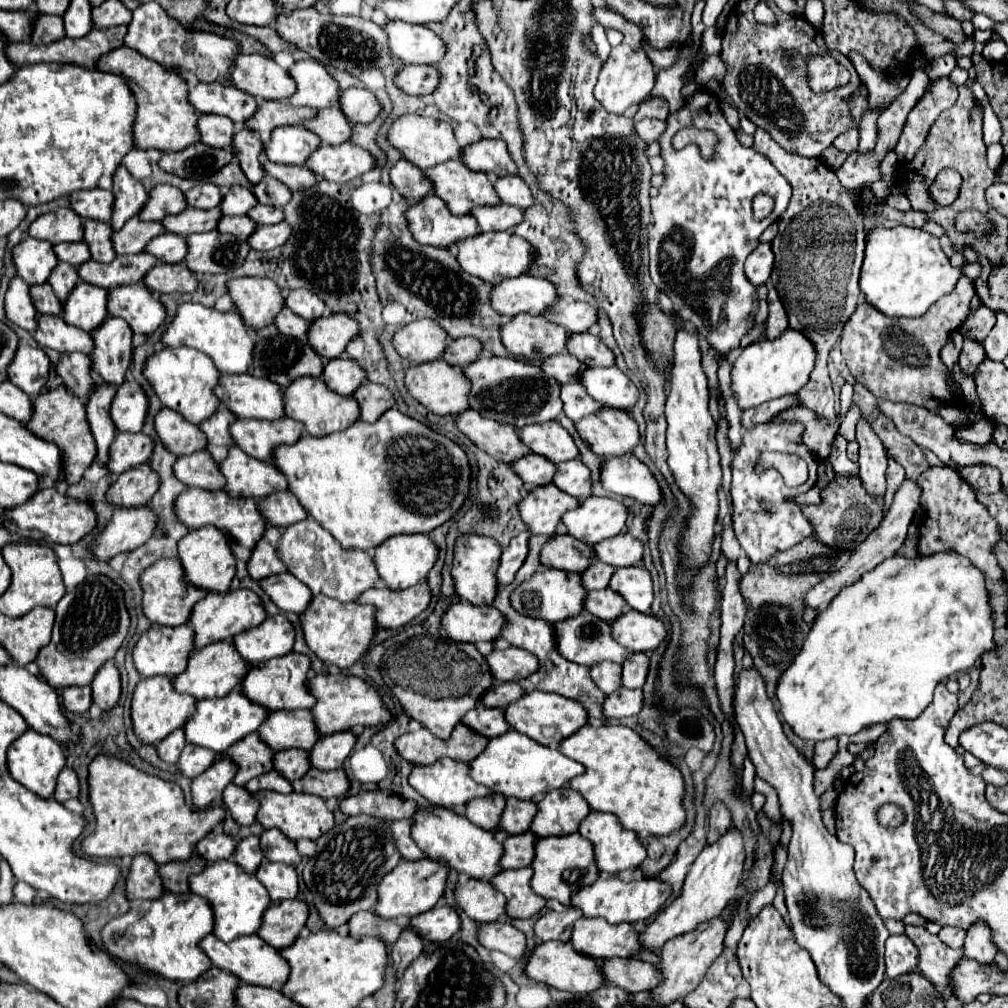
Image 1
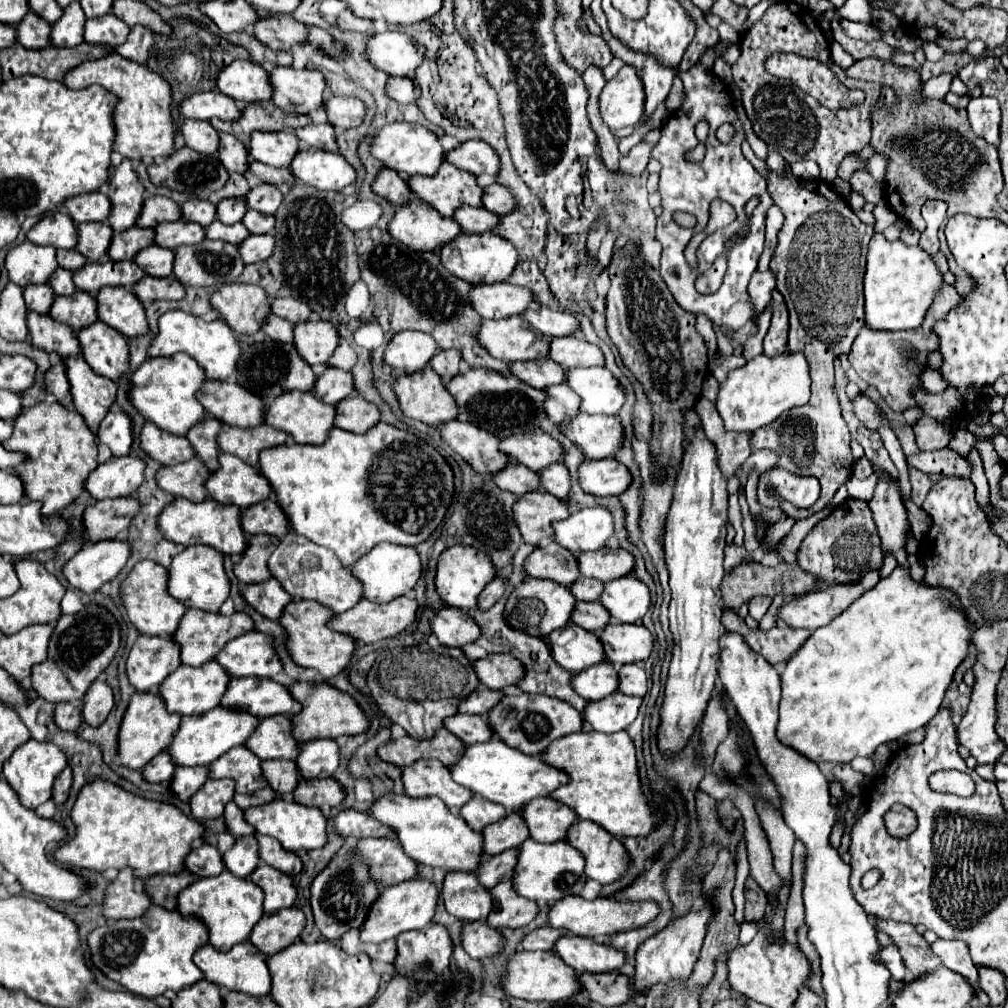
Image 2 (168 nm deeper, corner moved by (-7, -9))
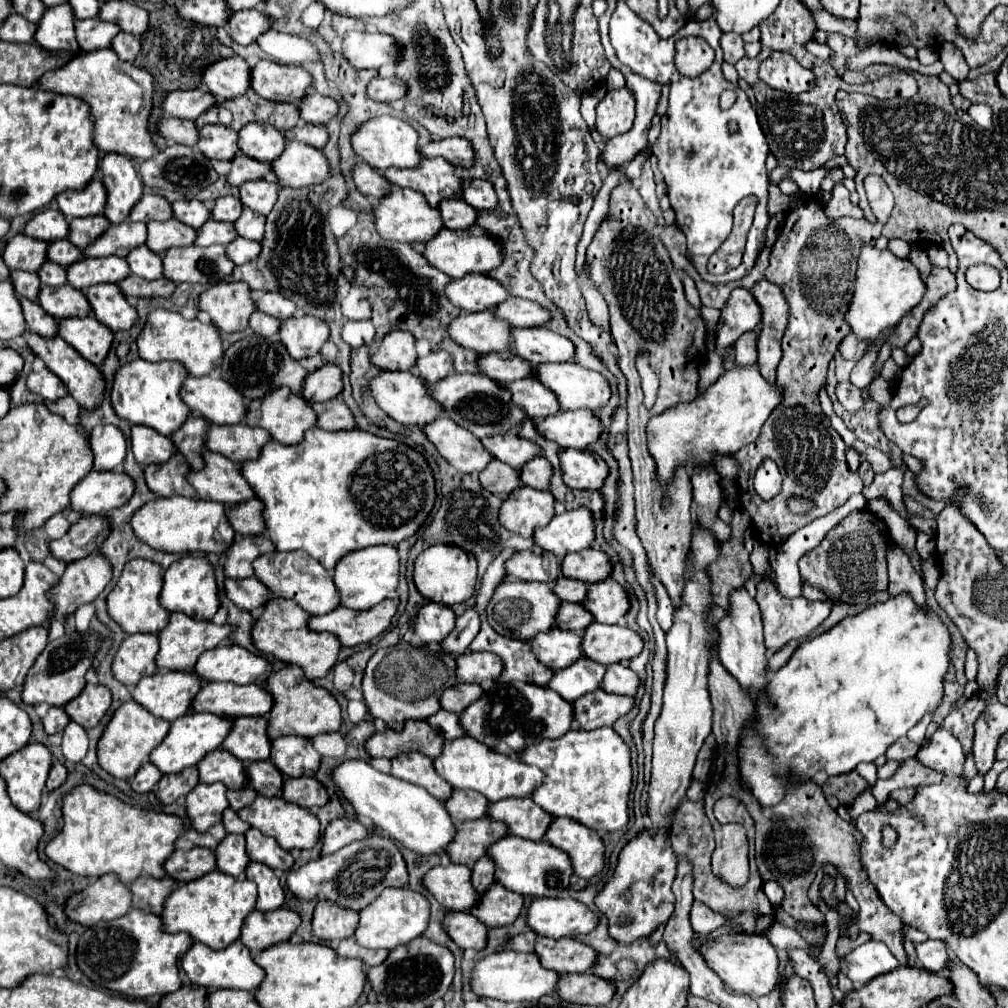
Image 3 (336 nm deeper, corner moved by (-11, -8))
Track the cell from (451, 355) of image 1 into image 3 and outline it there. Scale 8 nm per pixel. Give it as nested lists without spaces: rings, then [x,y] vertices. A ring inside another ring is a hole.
[[[437,350],[437,352],[431,352],[429,356],[419,358],[417,370],[429,384],[435,384],[453,372],[453,358],[447,350]]]

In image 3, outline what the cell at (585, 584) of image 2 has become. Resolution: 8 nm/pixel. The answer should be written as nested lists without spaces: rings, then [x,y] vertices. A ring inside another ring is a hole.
[[[559,578],[553,590],[565,602],[583,602],[583,598],[587,596],[587,584],[571,578]]]

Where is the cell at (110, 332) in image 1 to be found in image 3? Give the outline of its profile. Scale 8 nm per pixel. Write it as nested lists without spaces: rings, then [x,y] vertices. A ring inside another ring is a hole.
[[[93,316],[59,320],[59,336],[95,366],[107,358],[113,342],[113,332]]]

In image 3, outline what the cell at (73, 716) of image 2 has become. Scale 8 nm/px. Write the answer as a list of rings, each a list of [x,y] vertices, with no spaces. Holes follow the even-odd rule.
[[[49,708],[47,716],[43,718],[43,726],[47,734],[55,734],[59,730],[63,730],[71,720],[67,718],[67,712],[63,708]]]

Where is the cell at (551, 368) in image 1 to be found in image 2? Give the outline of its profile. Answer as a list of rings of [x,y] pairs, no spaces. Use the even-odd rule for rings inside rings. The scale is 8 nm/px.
[[[533,359],[525,363],[511,363],[509,373],[519,379],[521,383],[527,383],[529,387],[543,389],[549,385],[563,383],[565,371],[561,367],[555,367],[551,359]]]

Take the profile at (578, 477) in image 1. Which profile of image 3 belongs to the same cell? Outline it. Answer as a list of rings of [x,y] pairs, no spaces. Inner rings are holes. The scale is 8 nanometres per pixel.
[[[533,458],[521,468],[523,486],[531,486],[537,490],[547,490],[553,478],[553,466],[545,458]]]

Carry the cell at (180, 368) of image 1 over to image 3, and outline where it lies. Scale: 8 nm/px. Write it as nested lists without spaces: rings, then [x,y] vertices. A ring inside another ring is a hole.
[[[141,358],[127,362],[115,374],[115,384],[111,392],[113,408],[121,418],[127,418],[131,424],[143,424],[155,428],[163,436],[171,436],[191,414],[189,406],[179,398],[179,390],[183,388],[187,376],[187,368],[179,362],[147,362]]]

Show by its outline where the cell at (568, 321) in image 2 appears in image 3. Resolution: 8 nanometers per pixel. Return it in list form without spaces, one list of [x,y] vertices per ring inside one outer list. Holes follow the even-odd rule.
[[[511,296],[507,302],[499,304],[495,308],[495,316],[501,320],[507,320],[507,322],[511,322],[511,326],[519,326],[519,328],[531,328],[533,324],[545,326],[547,322],[551,322],[549,310],[543,310],[543,306],[539,306],[537,302],[531,302],[525,298],[515,298],[515,296]]]

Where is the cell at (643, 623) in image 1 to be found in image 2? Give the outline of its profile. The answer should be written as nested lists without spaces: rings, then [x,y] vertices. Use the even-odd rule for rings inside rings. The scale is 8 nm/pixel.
[[[609,623],[601,631],[599,641],[603,643],[605,659],[613,659],[609,663],[645,661],[653,651],[653,637],[641,623]]]

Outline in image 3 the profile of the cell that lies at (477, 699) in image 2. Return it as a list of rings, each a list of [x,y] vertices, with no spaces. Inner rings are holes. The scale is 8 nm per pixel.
[[[459,682],[453,688],[447,688],[441,696],[441,706],[443,710],[449,712],[457,712],[461,714],[471,702],[475,702],[475,698],[479,698],[479,694],[483,694],[483,688],[479,684],[467,684],[467,682]]]

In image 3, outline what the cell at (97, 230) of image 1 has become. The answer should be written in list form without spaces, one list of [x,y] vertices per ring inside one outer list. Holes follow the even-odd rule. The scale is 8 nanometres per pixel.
[[[103,214],[73,218],[73,220],[69,220],[69,240],[77,248],[85,250],[89,244],[93,244],[97,238],[101,238],[101,234],[107,232],[109,226],[111,226],[111,222],[107,222],[107,218]]]

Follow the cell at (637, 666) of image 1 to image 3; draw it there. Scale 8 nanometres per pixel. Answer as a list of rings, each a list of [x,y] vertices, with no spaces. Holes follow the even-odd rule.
[[[621,662],[607,666],[607,672],[605,672],[605,678],[601,684],[603,690],[607,690],[611,694],[625,694],[625,696],[635,696],[639,686],[641,686],[639,676]]]

